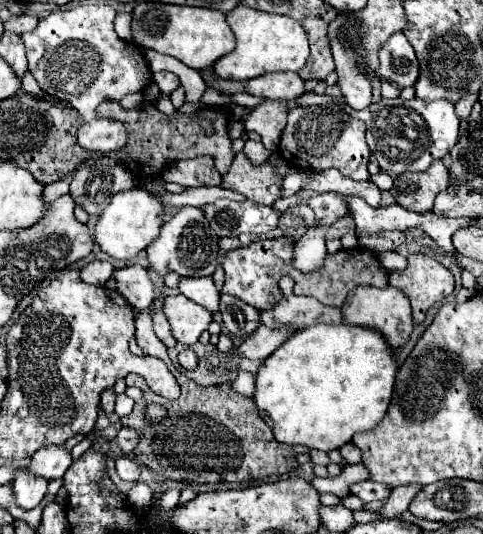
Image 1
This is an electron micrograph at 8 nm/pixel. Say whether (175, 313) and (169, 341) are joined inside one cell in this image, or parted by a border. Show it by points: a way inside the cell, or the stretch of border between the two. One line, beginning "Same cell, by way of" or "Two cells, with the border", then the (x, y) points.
Two cells, with the border (162, 310), (170, 324), (172, 335), (177, 342)

